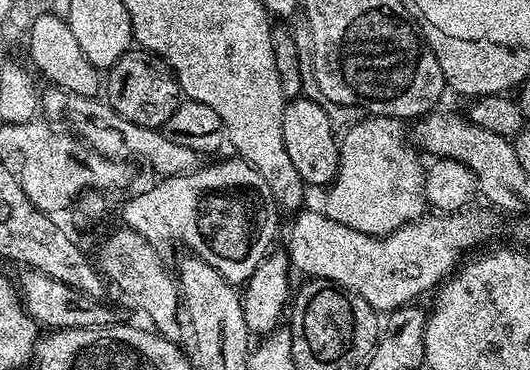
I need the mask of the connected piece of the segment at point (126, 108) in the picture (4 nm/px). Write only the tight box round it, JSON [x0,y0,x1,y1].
[106,49,182,128]

